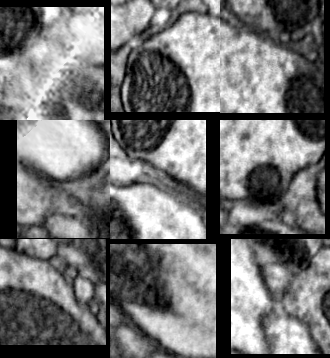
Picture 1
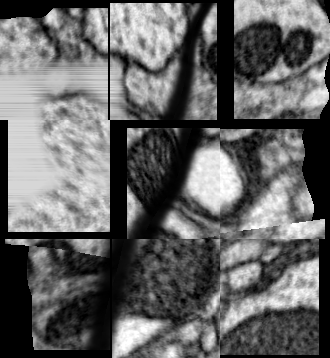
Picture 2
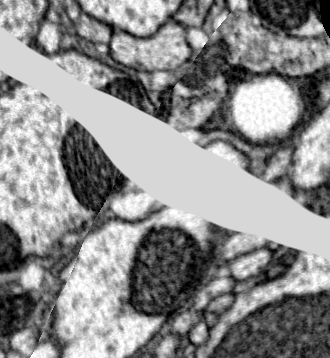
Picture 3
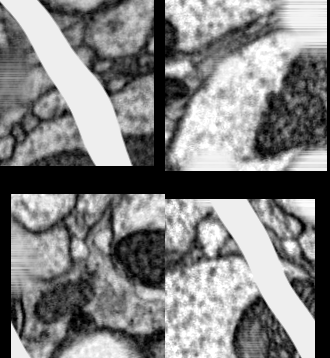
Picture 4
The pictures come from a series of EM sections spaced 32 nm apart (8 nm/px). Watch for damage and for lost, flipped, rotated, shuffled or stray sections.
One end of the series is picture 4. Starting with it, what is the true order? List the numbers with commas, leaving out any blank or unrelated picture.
4, 1, 2, 3

